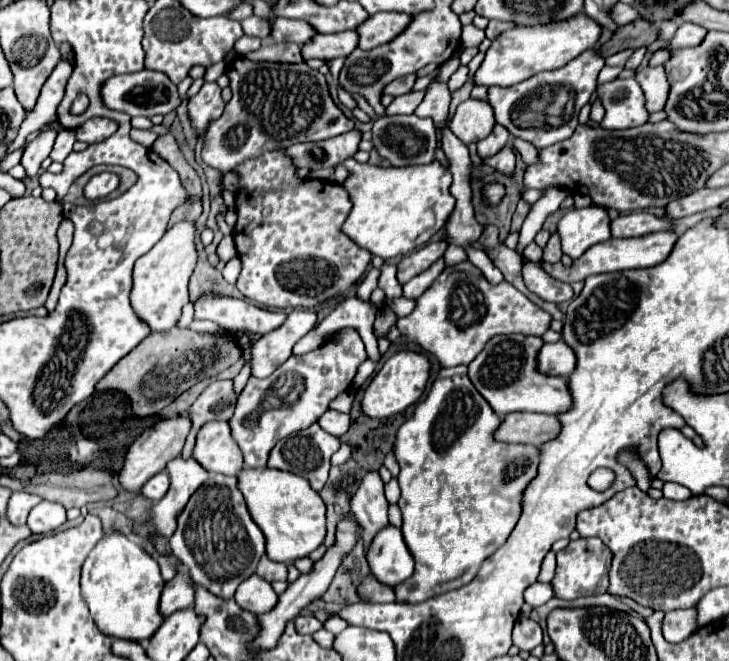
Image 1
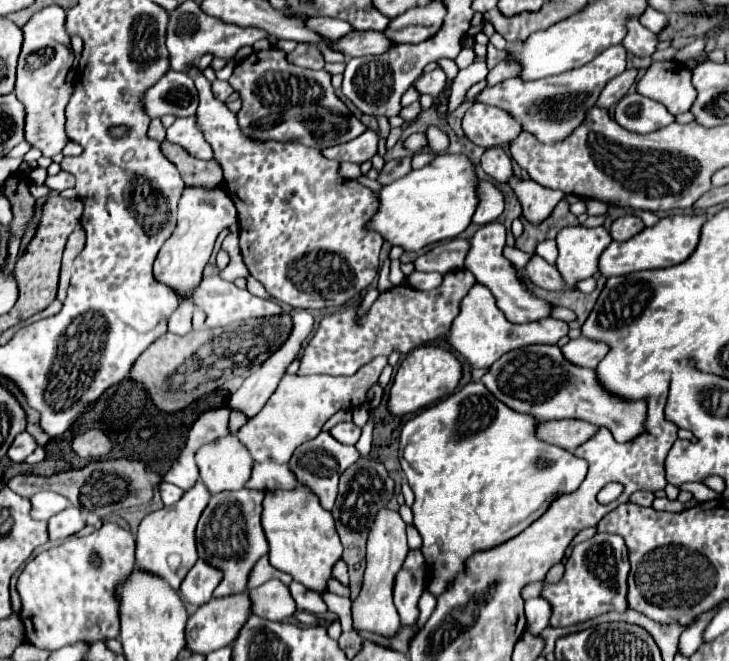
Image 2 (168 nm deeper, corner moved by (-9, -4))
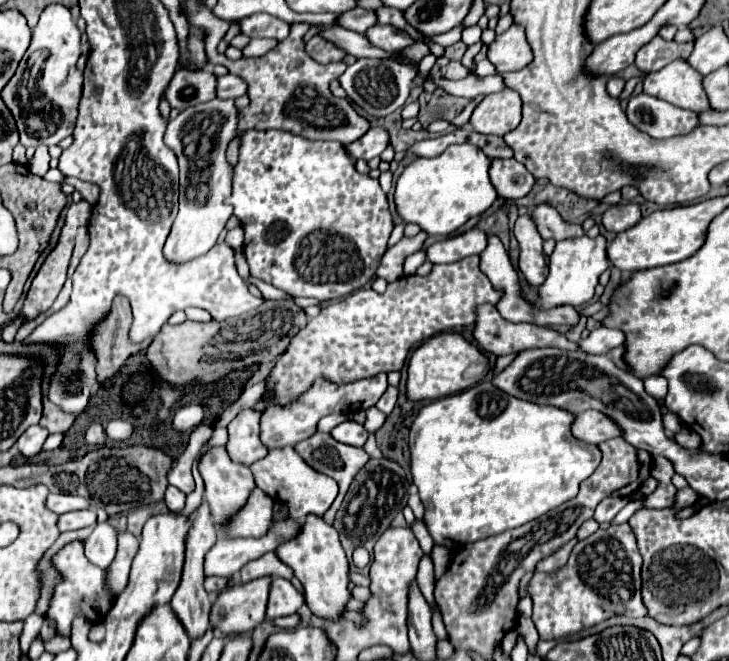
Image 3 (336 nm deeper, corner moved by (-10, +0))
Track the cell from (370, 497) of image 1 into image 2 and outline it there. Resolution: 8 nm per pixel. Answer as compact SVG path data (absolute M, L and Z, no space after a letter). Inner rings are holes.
M379 510L373 526L369 530L367 540L367 566L365 566L365 580L361 586L359 596L353 600L353 626L357 630L369 630L383 636L393 636L399 628L399 614L393 606L393 578L401 568L407 556L407 536L405 536L405 522L401 520L399 512L395 510Z

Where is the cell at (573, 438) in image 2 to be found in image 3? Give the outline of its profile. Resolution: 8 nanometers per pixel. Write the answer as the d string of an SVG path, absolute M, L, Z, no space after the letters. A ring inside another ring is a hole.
M586 410L578 414L576 422L572 424L572 432L576 438L580 438L586 444L600 444L610 438L622 436L618 424L598 410Z

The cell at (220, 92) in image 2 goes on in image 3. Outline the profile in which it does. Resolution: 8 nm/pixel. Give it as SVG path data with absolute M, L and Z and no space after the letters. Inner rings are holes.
M226 74L218 78L218 98L226 100L226 98L238 98L244 96L248 90L248 84L234 74Z

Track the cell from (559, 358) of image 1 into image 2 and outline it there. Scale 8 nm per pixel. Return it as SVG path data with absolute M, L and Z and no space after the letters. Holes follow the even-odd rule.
M579 336L577 340L569 340L561 348L565 358L569 358L569 362L573 362L575 366L585 366L585 368L595 368L603 360L607 350L609 348L603 342L593 342L583 336Z

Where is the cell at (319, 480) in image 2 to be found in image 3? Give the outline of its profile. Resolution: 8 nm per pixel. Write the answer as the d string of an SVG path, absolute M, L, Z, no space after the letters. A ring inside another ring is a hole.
M316 432L312 438L298 442L296 452L314 470L318 470L338 482L340 494L338 494L336 502L330 506L330 510L324 514L324 520L328 524L332 524L336 510L342 504L342 500L350 488L350 482L354 480L354 474L358 474L358 470L362 470L362 466L366 466L370 456L364 452L364 448L340 444L330 434L324 434L324 432Z

